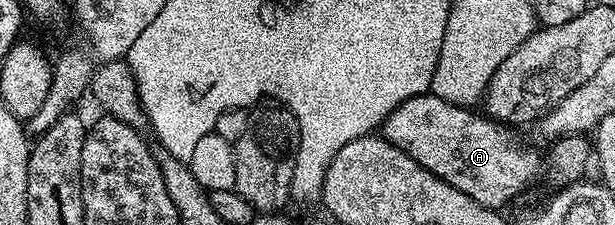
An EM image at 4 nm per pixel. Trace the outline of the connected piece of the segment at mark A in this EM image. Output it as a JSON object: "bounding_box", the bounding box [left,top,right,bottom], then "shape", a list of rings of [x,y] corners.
{"bounding_box":[382,93,542,209],"shape":[[[425,93],[418,97],[410,97],[402,101],[402,105],[394,108],[385,117],[382,124],[383,138],[389,139],[396,147],[408,152],[408,155],[418,165],[425,167],[430,173],[434,173],[442,181],[454,185],[466,197],[474,197],[478,205],[493,209],[504,209],[504,206],[542,171],[542,155],[535,151],[528,143],[523,143],[515,135],[513,128],[506,123],[499,123],[497,119],[487,114],[479,115],[472,107],[459,107],[450,101],[442,101],[442,97]]]}

